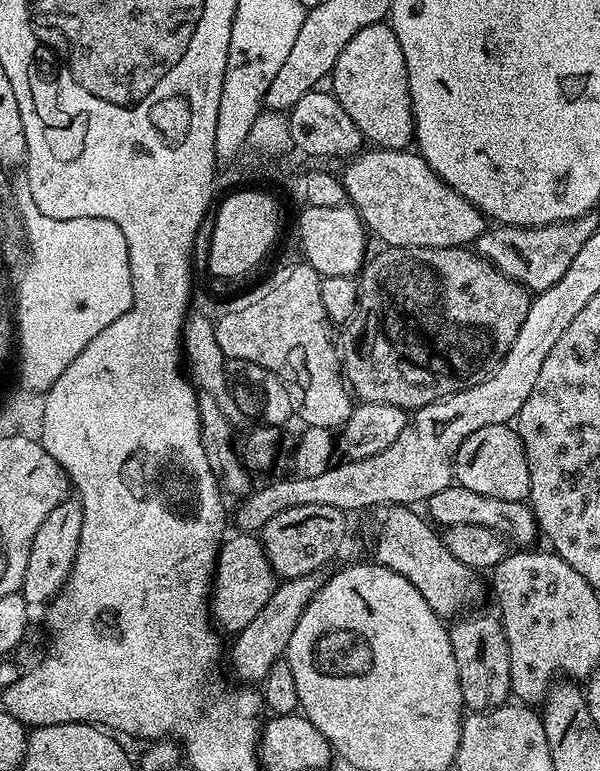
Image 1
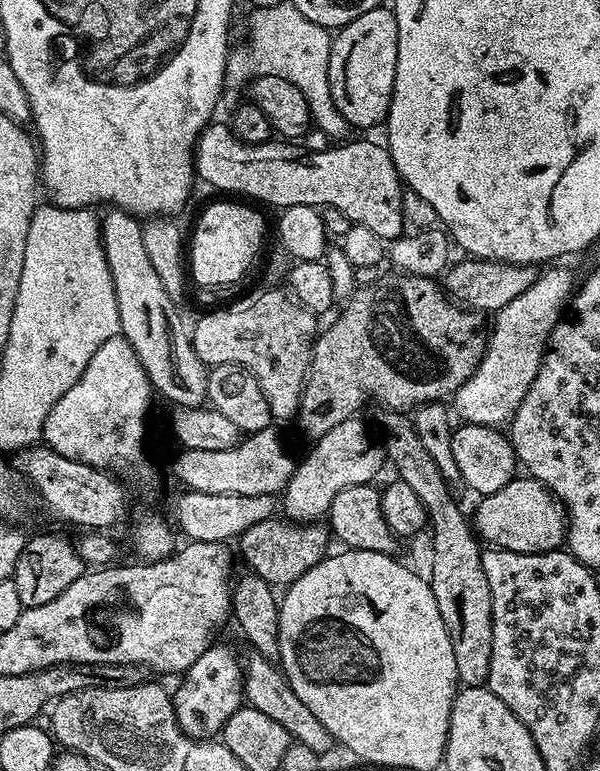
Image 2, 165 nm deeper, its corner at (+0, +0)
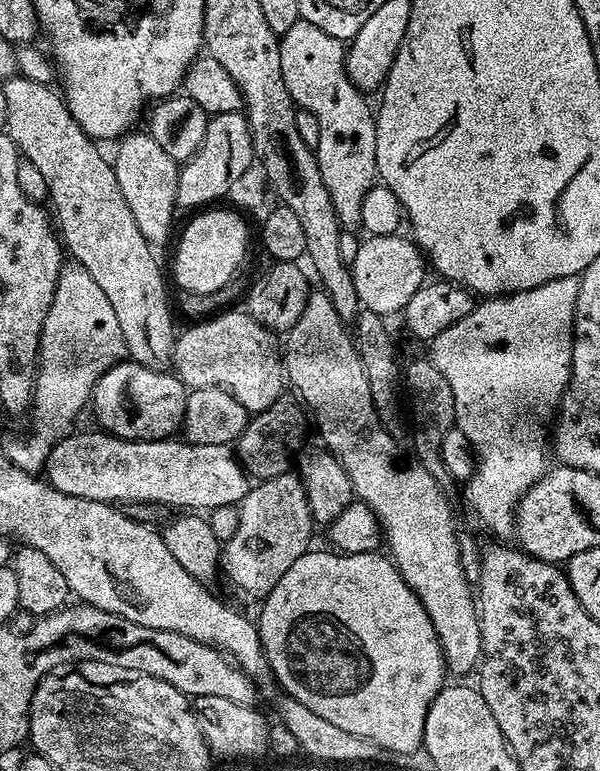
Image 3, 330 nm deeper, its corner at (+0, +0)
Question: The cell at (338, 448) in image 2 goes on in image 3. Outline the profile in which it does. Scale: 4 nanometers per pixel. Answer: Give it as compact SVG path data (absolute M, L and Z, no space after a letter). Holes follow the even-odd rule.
M289 470L249 487L239 509L240 521L234 538L222 548L222 572L248 596L263 598L269 590L309 551L314 521L304 484L295 471Z

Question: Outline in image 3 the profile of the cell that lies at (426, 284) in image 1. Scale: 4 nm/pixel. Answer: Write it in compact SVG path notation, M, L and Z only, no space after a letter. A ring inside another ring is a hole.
M288 394L279 396L274 406L255 413L249 419L248 425L244 427L234 445L236 458L253 481L259 482L280 476L289 471L288 459L291 456L293 459L300 449L305 447L304 431L307 430L308 424L310 428L305 405L299 399Z

